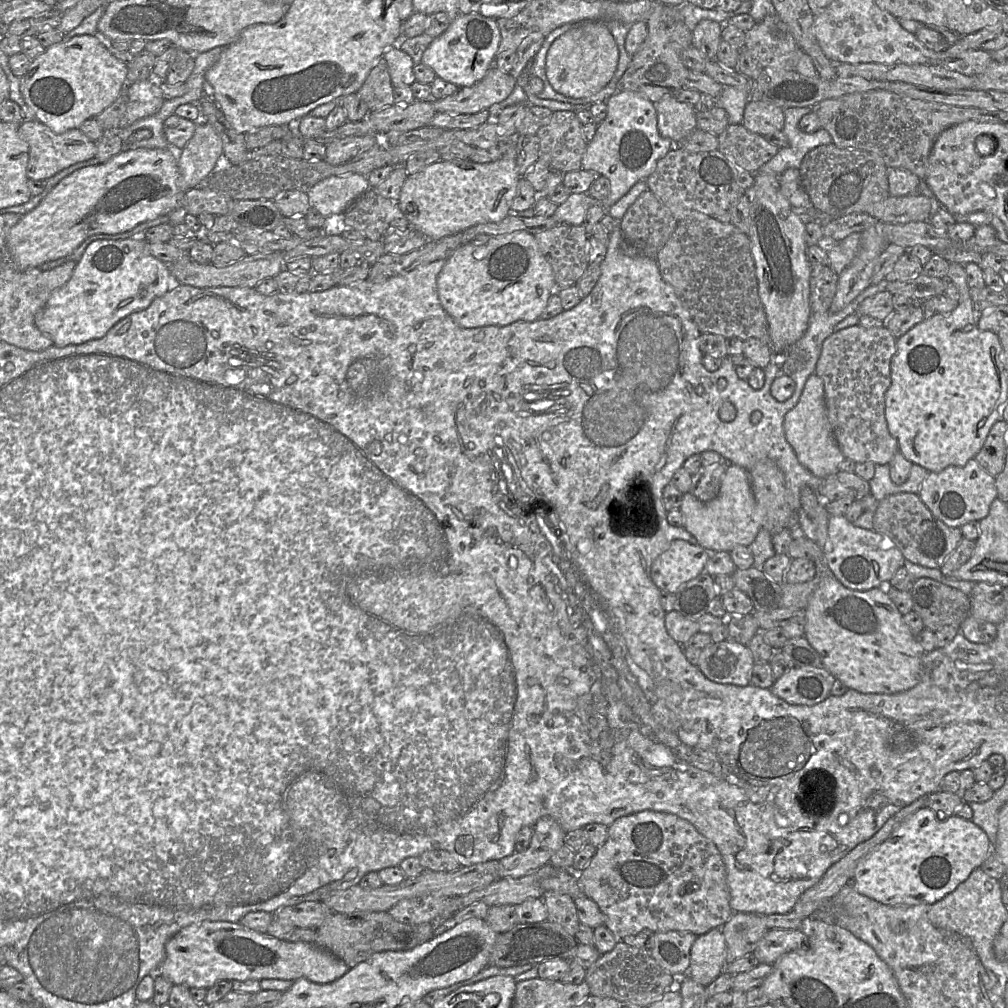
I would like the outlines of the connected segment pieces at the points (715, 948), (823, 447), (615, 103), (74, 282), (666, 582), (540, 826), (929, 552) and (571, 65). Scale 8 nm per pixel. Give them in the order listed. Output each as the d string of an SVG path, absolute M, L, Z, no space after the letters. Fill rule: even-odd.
M713 928L697 936L690 950L688 975L697 983L708 986L727 965L727 946L721 929Z
M815 373L807 378L798 403L784 416L783 428L798 461L813 475L824 479L838 471L838 466L845 456L828 421L823 380Z
M630 90L615 92L606 103L606 117L597 125L592 141L587 144L581 167L609 179L609 195L604 201L598 202L607 210L637 182L646 180L654 172L657 162L675 143L660 135L654 103L639 93Z
M143 236L130 237L121 240L95 240L87 245L69 281L61 288L55 290L47 300L43 309L36 315L35 324L41 332L46 334L57 347L82 344L87 341L103 337L116 323L128 315L146 309L150 304L169 291L170 266L153 257L148 250L148 242Z
M674 540L653 561L651 577L659 590L676 593L680 587L705 570L708 560L707 550L699 544L693 545L685 540Z
M542 817L532 827L533 836L529 847L522 852L514 852L499 860L499 879L520 878L538 870L550 863L554 854L565 845L566 832L555 819L551 817Z
M911 492L889 495L880 500L873 519L873 530L887 535L905 559L921 566L939 569L963 538L960 528L947 526L936 518L919 495Z
M584 20L559 36L550 46L546 56L546 76L553 89L567 97L591 96L613 77L619 59L614 37L604 21Z

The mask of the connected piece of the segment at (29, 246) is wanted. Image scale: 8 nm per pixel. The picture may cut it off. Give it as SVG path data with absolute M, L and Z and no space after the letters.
M138 148L121 151L105 163L78 169L62 179L32 211L23 215L8 233L8 248L21 269L39 267L47 261L73 253L88 237L95 234L118 234L137 225L168 215L182 202L182 179L173 148Z

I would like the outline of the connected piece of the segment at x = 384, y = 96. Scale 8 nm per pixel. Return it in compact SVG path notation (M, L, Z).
M381 57L357 94L367 104L370 112L376 112L394 104L393 89L387 62Z

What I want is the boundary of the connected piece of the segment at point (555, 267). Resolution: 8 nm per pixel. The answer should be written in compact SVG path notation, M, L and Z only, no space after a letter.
M559 223L535 234L535 238L552 267L556 291L575 285L589 265L588 235L584 226Z

